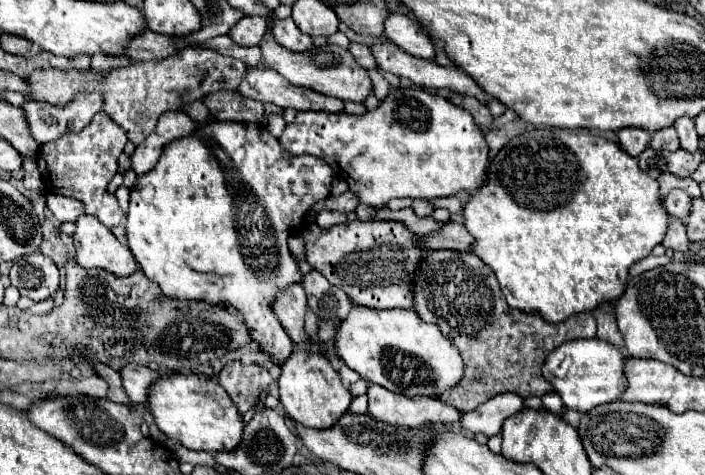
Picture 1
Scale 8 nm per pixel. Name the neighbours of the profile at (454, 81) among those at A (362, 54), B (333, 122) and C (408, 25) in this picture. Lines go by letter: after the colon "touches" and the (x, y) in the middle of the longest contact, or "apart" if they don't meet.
A: touches (373, 56)
B: touches (427, 89)
C: touches (410, 53)

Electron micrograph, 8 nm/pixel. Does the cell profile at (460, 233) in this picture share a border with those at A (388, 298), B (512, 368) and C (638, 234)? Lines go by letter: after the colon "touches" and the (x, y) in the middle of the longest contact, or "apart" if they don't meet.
A: touches (422, 244)
B: touches (450, 250)
C: touches (471, 235)

